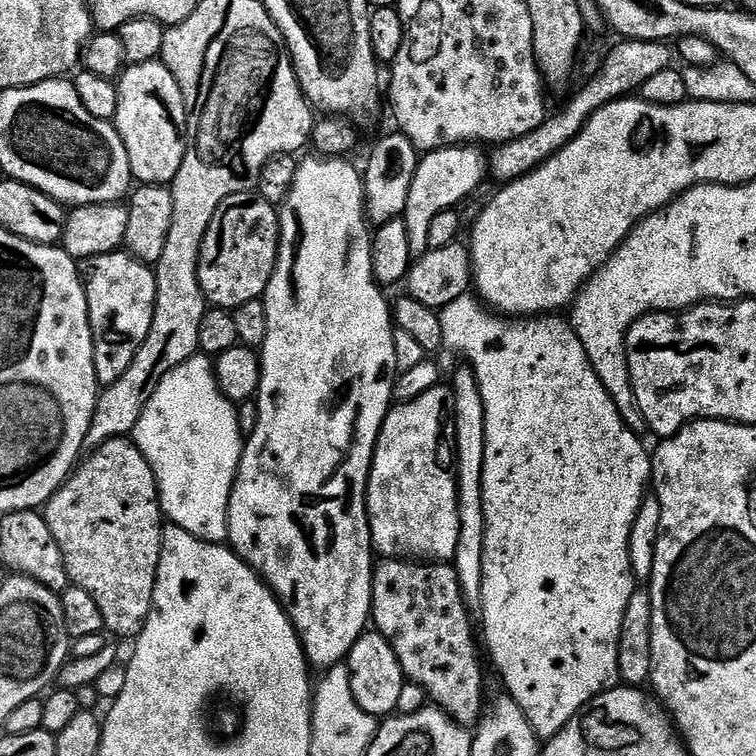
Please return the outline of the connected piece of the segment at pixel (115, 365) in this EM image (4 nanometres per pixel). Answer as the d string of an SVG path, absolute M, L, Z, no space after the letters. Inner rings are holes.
M124 250L95 256L87 268L84 293L88 299L88 317L96 347L96 375L100 378L108 376L107 379L113 381L126 371L134 354L145 342L147 334L150 333L155 310L156 273L149 265L142 263Z

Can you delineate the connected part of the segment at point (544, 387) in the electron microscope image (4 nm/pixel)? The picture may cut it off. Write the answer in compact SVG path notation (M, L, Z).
M465 294L454 298L444 308L439 309L440 321L442 322L442 338L444 339L444 348L447 351L457 352L466 363L472 367L470 372L471 379L476 381L476 386L481 394L481 404L484 407L484 465L482 466L482 502L484 503L484 545L482 546L482 578L478 581L480 588L480 612L484 615L484 640L488 643L488 652L492 655L492 660L496 663L496 668L500 671L500 676L504 679L507 695L517 706L524 711L530 726L536 731L537 737L541 741L547 742L561 732L586 705L594 698L598 698L603 692L608 692L611 688L617 687L621 683L620 671L618 670L618 640L622 634L622 618L626 614L626 606L630 606L630 598L633 592L637 591L638 584L634 579L630 569L632 563L628 554L628 539L632 533L632 523L636 520L638 510L642 506L646 493L650 488L652 478L652 458L649 449L644 449L644 444L631 432L630 429L624 428L624 416L620 413L620 408L616 405L617 397L611 392L607 392L602 387L602 382L598 382L598 374L594 374L594 366L590 366L590 360L586 358L586 352L582 350L582 342L574 334L571 323L567 319L560 319L557 315L545 315L541 318L522 318L519 320L505 320L497 315L486 311L479 301L470 294Z

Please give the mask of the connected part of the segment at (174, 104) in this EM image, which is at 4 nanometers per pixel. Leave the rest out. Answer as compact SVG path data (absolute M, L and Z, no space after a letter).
M160 60L125 67L116 84L118 110L114 126L126 146L130 170L140 184L171 185L182 166L186 113L182 90Z

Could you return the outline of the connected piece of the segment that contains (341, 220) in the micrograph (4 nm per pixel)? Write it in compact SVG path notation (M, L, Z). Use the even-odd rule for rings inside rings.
M312 154L309 160L301 159L296 166L292 186L288 189L278 208L280 238L272 273L264 285L264 310L266 332L264 343L258 349L260 358L260 388L256 391L256 429L247 433L244 453L236 471L236 481L228 503L228 539L233 552L260 575L260 579L276 593L284 613L290 618L294 630L300 636L304 656L313 669L327 670L341 663L352 651L354 642L364 635L372 614L372 573L374 549L368 529L368 475L372 469L372 455L380 427L393 407L392 385L397 375L395 366L394 312L390 300L383 296L381 285L372 273L372 238L370 225L364 211L364 181L359 167L355 168L348 158L325 158Z

